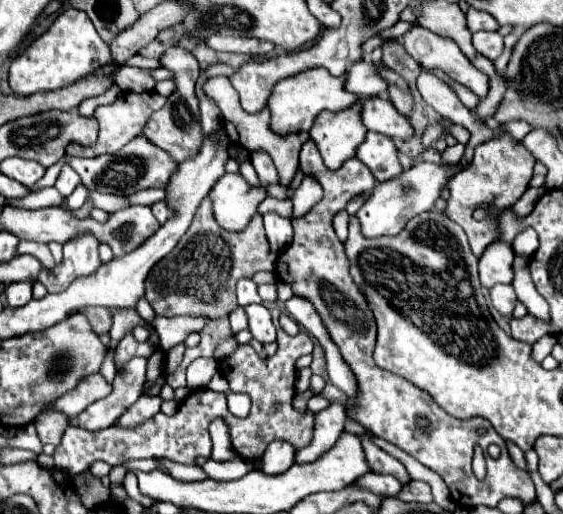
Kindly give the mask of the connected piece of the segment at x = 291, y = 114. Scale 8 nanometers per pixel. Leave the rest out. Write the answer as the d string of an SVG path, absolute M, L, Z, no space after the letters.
M321 67L307 69L305 73L287 77L275 85L273 95L267 101L267 105L271 109L271 129L279 135L287 135L293 131L309 131L315 117L321 111L325 111L325 109L341 111L341 109L351 107L355 101L357 101L357 95L349 93L345 89L345 75L333 77L327 69L321 69Z

